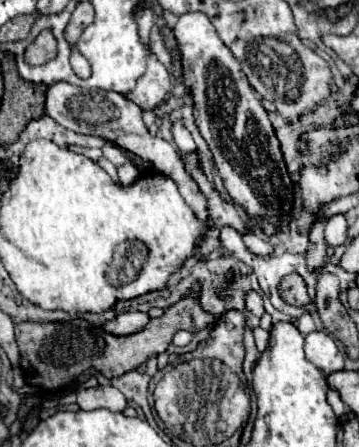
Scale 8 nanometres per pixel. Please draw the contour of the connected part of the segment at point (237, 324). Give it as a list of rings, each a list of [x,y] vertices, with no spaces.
[[[226,311],[220,315],[218,325],[210,331],[210,337],[198,345],[192,357],[214,357],[226,363],[234,373],[242,375],[244,361],[244,335],[246,319],[240,311]]]

